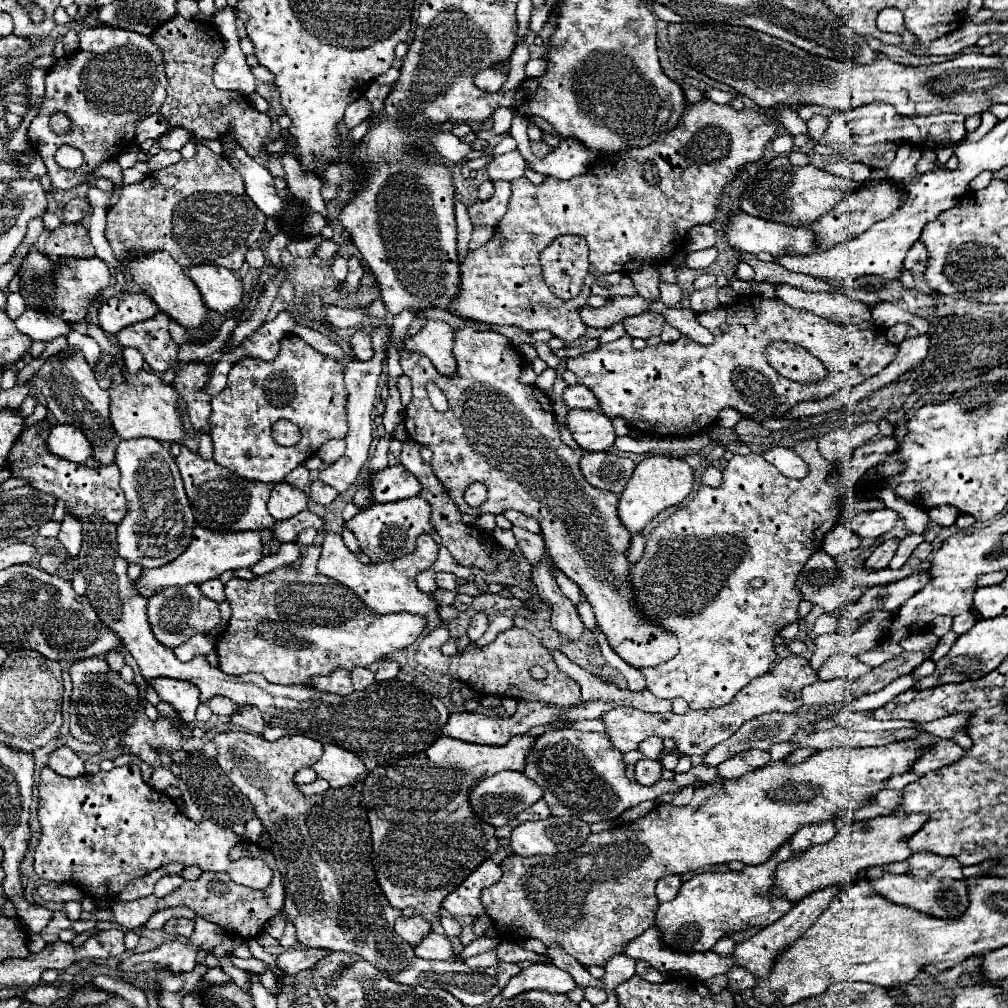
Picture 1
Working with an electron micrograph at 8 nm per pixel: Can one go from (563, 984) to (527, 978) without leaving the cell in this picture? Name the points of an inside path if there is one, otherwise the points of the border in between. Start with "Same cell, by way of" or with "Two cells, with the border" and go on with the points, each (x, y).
Same cell, by way of (545, 981)

